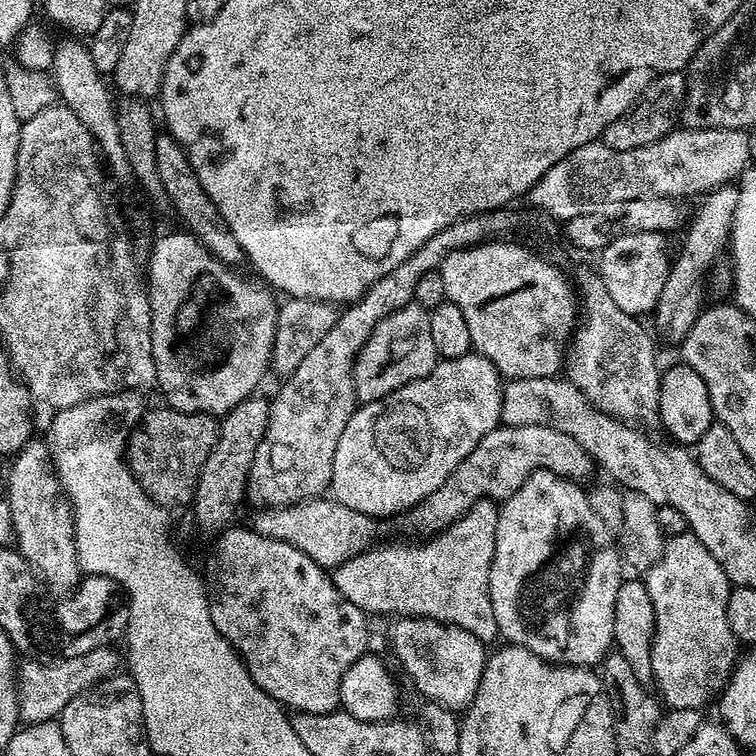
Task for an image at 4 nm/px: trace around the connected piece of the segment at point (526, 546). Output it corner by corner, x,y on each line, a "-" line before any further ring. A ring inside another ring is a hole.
535,472
526,478
521,486
510,499
499,505
498,530
494,542
494,562
490,566
490,602
494,606
494,618
498,622
500,636
509,645
524,648
530,654
537,656
548,663
557,666
596,666
603,661
613,647
614,641
614,602
618,598
618,590
622,583
620,568
622,569
622,557
614,543
613,533
604,525
602,518
590,510
588,493
579,483
563,480
553,472

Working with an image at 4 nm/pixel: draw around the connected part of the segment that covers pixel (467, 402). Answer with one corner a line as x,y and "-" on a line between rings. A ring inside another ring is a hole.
469,354
454,360
440,360
436,369
426,378
402,386
381,400
375,400
369,404
361,403
350,418
350,422
346,422
346,430
342,430
342,438
338,438
338,450
334,450
334,462
330,465
332,470
331,495
338,502
342,502
342,506
350,506
350,510
358,510
367,516
385,518
384,516
394,515
393,517
395,517
397,514
409,511
415,504
422,502
430,494
434,494
434,490
438,490
442,486
442,482
446,482
446,478
450,478
450,474
454,474
454,470
470,454
470,450
474,450
474,446
478,446
478,442
482,442
482,438
486,434
490,434
490,430
498,427
501,423
500,410
503,393
502,377
495,366
485,356

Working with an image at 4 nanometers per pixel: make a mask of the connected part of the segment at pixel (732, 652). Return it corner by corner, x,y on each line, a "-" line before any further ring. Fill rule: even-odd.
687,531
671,537
665,543
662,558
646,573
646,583
650,602
654,602
656,619
656,636
652,640
652,679
655,691
669,709
703,709
703,704
711,700
713,703
724,691
738,659
738,641
728,621
730,585
726,574
722,566
714,562
714,554
710,554
710,550
706,550
706,546
702,546
702,542
698,542
698,538

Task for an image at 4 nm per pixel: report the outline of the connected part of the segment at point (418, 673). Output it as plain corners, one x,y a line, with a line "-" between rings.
414,616
393,619
392,629
388,632
388,640
392,643
392,652
400,659
406,675
412,679
417,690
429,704
437,704
443,708
460,714
474,702
474,694
478,694
478,682
482,682
482,670
486,659
486,645
466,634
461,628
449,624
440,624
437,620
421,620

